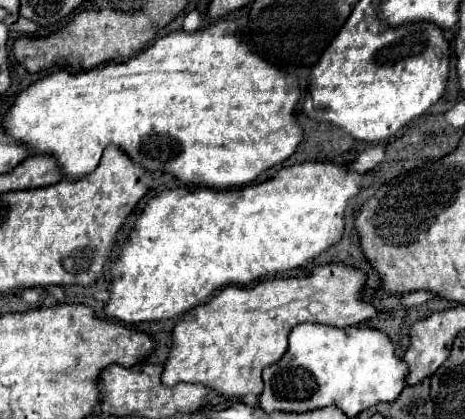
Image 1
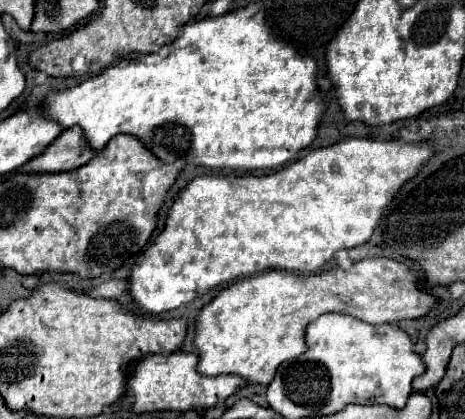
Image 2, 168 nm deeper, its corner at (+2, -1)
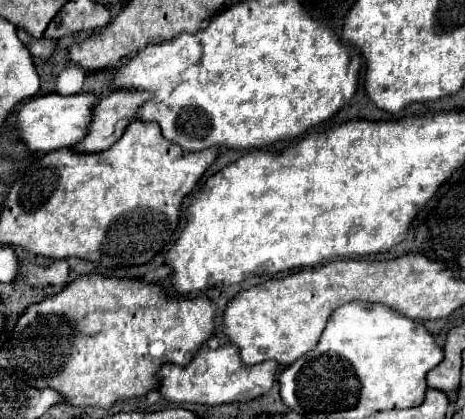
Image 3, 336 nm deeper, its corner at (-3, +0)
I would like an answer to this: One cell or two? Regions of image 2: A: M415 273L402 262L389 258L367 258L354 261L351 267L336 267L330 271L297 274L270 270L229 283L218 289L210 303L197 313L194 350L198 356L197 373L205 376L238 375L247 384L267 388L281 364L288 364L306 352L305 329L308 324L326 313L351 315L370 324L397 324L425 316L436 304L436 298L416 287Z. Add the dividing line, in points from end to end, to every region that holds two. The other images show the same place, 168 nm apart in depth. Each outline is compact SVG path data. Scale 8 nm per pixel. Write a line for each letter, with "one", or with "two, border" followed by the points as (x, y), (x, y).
A: one

